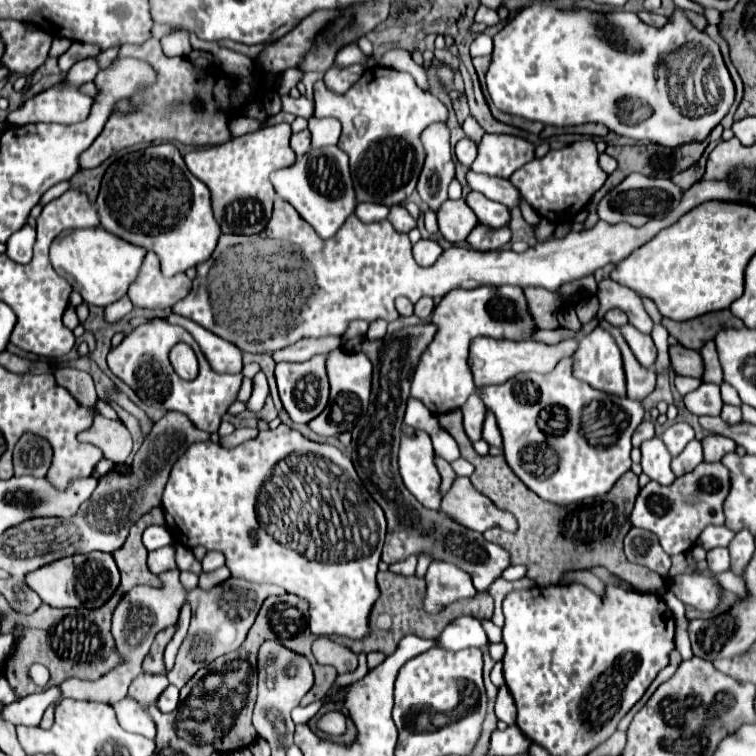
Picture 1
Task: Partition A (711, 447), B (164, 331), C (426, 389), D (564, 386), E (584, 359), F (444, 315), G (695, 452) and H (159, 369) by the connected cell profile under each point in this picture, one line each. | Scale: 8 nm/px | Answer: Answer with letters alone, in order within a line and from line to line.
A
B H
C F
D
E
G

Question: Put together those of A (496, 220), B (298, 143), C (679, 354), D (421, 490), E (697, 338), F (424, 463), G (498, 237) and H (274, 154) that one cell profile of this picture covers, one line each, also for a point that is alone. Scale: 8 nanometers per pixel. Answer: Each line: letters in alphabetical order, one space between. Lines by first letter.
A
B
C
D F
E
G
H

